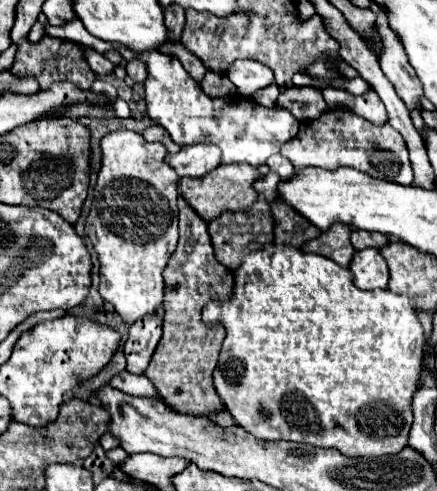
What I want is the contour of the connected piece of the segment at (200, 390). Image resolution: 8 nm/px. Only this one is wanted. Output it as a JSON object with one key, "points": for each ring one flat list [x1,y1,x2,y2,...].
{"points":[[180,198,180,240,164,270,164,334,154,350,152,362,144,372,156,392,178,412,192,416,210,416,224,410,212,386,212,372,218,362,224,330,204,326,200,310,212,294,232,290,232,272,214,258,214,248,206,222]]}

